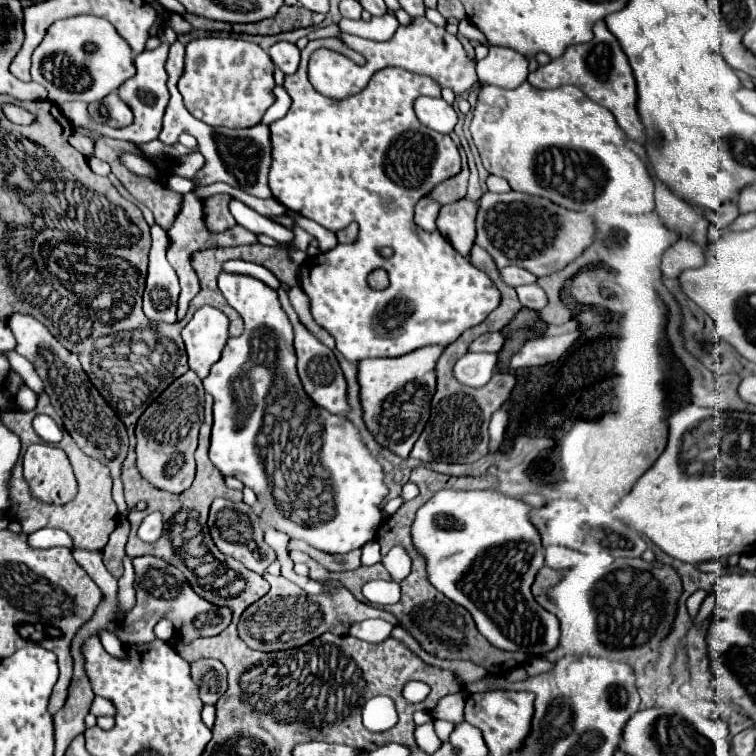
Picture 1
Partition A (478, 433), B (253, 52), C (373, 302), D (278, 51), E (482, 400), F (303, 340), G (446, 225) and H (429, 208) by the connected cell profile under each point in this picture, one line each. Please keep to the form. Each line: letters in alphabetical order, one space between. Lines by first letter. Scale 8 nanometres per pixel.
A E
B
C
D
F
G
H

